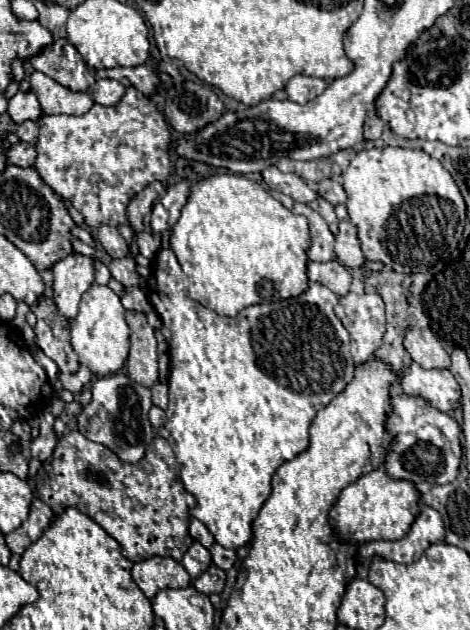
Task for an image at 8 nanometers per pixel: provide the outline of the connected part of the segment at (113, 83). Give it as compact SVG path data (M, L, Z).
M97 78L95 88L91 86L87 90L91 96L95 94L95 102L103 106L115 106L121 96L125 94L125 86L119 80L109 80L109 78Z

